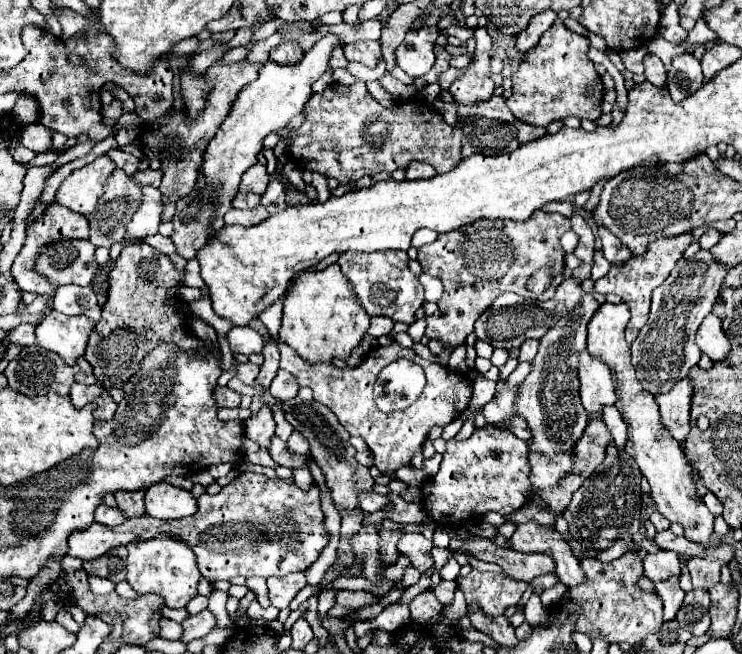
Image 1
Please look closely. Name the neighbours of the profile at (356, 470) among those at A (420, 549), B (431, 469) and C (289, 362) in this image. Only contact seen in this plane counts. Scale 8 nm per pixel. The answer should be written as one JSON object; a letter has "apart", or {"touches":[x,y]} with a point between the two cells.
{"A":"apart","B":"apart","C":{"touches":[334,415]}}

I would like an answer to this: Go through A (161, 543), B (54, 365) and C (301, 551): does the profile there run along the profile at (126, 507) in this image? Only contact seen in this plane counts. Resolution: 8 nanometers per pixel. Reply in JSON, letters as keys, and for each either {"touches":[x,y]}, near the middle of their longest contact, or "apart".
{"A":"apart","B":"apart","C":{"touches":[134,517]}}

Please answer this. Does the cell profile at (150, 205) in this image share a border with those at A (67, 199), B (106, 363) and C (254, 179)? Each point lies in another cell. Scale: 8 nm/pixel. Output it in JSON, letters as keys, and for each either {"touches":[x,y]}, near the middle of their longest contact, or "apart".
{"A":"apart","B":{"touches":[135,237]},"C":"apart"}

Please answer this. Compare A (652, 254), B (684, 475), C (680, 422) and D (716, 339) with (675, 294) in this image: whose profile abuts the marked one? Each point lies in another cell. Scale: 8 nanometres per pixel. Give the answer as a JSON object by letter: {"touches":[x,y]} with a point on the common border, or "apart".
{"A":{"touches":[651,300]},"B":{"touches":[635,373]},"C":{"touches":[671,387]},"D":{"touches":[695,333]}}

